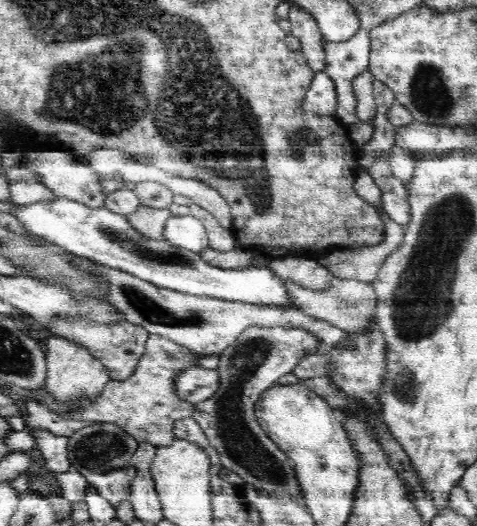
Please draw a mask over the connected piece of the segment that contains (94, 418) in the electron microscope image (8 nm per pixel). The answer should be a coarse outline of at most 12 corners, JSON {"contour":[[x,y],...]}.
{"contour":[[150,334],[132,375],[76,407],[33,391],[62,420],[114,423],[138,443],[174,441],[193,418],[176,377],[202,357]]}

